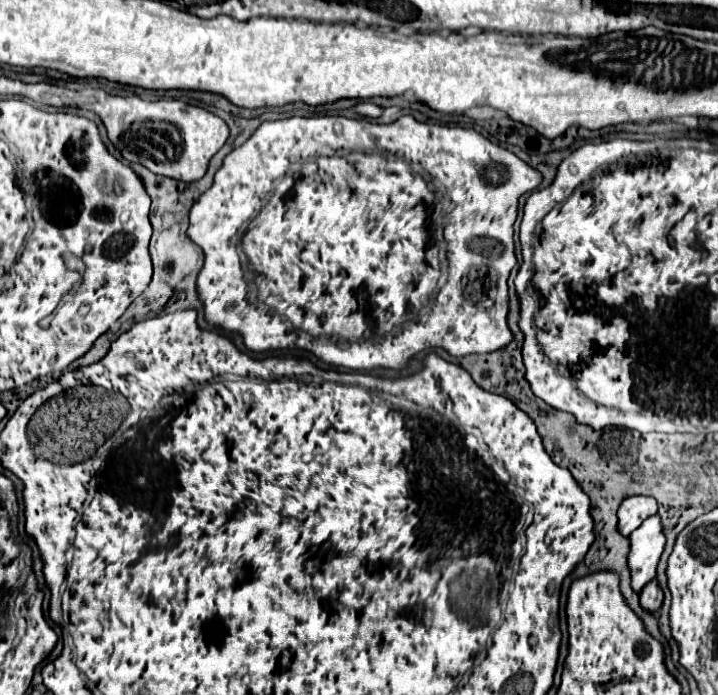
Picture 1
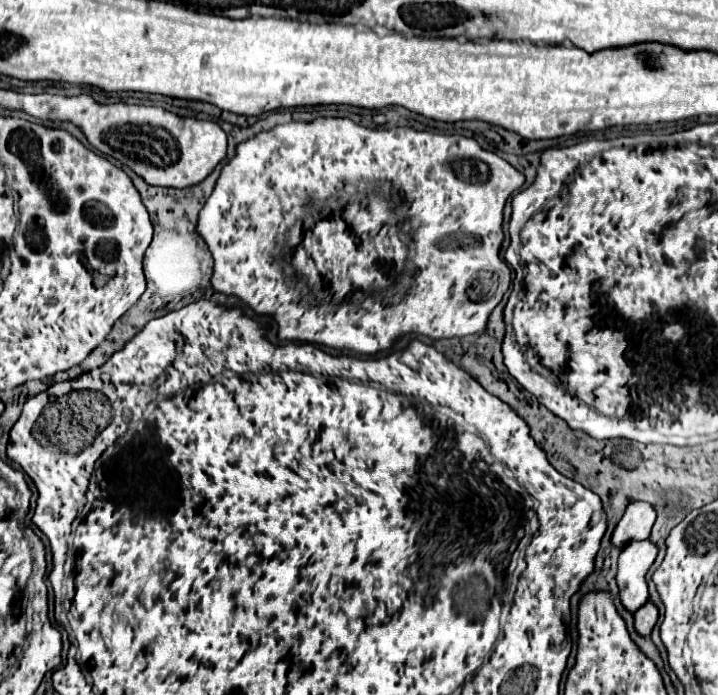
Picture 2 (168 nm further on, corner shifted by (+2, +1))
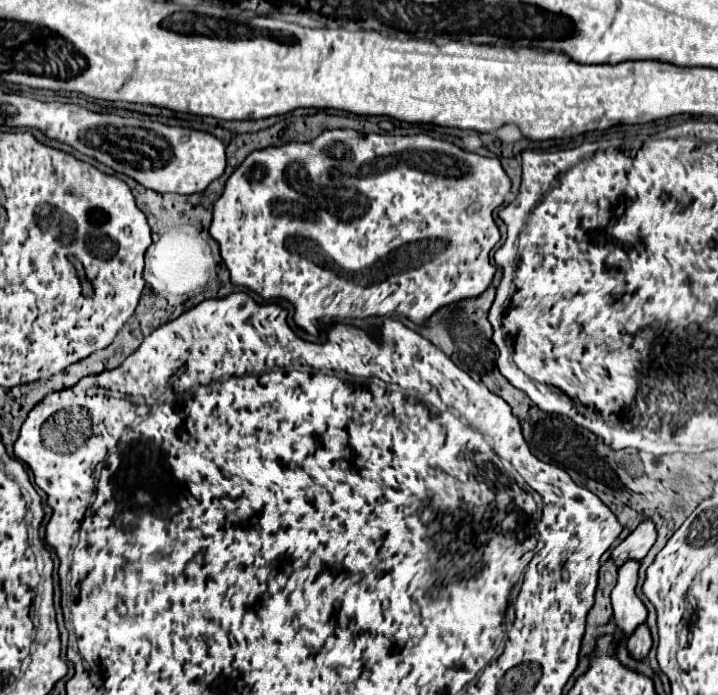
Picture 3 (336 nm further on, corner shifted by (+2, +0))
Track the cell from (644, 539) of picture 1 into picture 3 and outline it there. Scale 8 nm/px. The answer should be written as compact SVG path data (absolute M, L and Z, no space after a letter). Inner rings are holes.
M627 561L619 569L619 579L617 579L617 585L613 587L613 599L611 599L613 621L625 637L631 637L635 629L647 619L647 609L635 593L637 571L639 571L639 563Z

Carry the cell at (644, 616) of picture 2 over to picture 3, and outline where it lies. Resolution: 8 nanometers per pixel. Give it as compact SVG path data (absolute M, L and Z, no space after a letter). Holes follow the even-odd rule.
M643 623L629 639L627 639L627 651L635 661L641 661L647 657L651 649L651 633L649 627Z

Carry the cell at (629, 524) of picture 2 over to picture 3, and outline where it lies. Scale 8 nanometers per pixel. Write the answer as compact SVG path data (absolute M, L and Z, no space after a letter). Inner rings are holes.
M645 519L625 541L621 541L621 543L613 549L613 553L611 553L613 563L615 563L617 567L621 567L621 565L623 565L625 561L629 561L629 559L633 559L633 561L643 561L643 557L645 557L645 555L649 553L649 549L653 547L655 539L657 539L657 531L655 531L653 521Z

